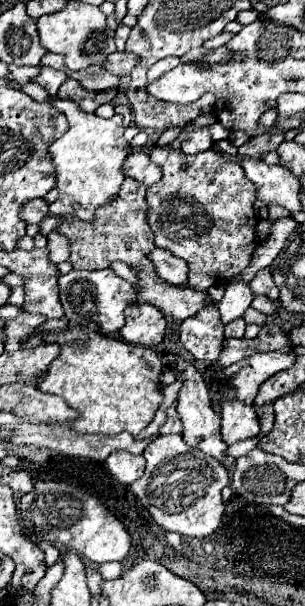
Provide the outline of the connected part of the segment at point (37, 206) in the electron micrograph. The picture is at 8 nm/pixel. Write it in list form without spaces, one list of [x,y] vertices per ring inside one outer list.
[[[37,198],[37,200],[29,200],[21,206],[19,218],[27,224],[37,224],[43,216],[47,216],[47,212],[49,212],[49,204],[43,198]]]

